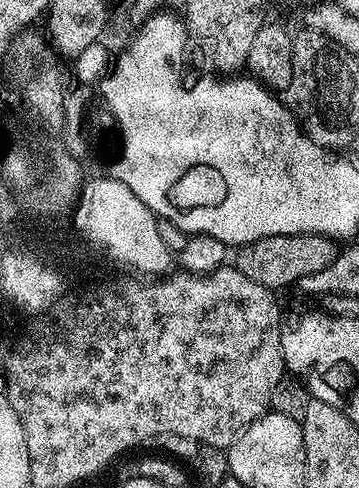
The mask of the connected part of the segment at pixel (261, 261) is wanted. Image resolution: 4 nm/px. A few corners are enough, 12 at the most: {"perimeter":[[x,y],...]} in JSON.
{"perimeter":[[278,235],[238,248],[249,281],[294,288],[333,265],[326,235]]}

